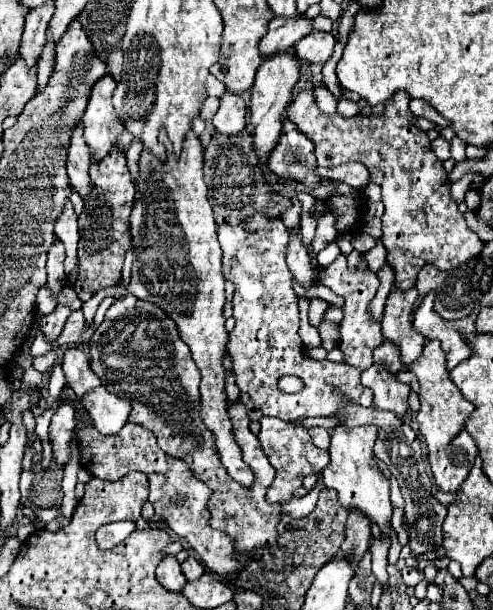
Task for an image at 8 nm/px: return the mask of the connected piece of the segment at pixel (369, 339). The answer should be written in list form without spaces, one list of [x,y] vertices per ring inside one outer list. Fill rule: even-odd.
[[[339,255],[329,267],[319,269],[319,283],[323,283],[325,287],[329,287],[331,291],[335,291],[337,295],[341,295],[345,299],[343,305],[343,321],[341,321],[341,345],[339,349],[343,351],[343,361],[347,365],[359,367],[359,369],[367,369],[373,365],[373,349],[377,345],[383,343],[383,333],[381,333],[381,325],[377,321],[373,321],[371,313],[369,313],[369,303],[375,297],[375,291],[379,287],[379,279],[373,271],[349,271],[347,267],[347,259],[343,255]]]

